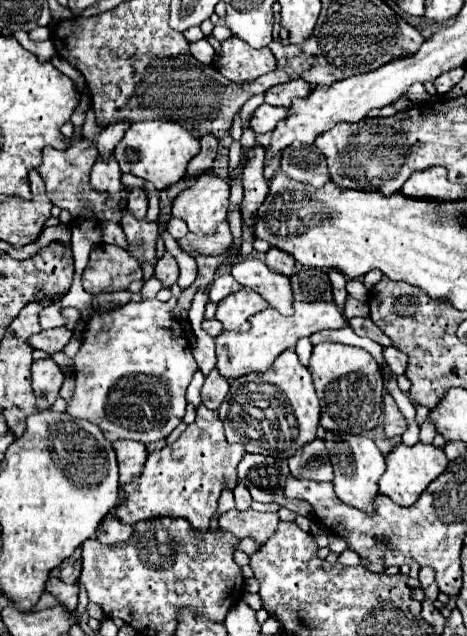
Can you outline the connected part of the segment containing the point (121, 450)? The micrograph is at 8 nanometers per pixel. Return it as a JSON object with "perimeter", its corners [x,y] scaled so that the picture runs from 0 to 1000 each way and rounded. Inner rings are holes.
{"perimeter":[[[246,693],[242,706],[255,725],[255,763],[259,763],[255,788],[263,788],[263,763],[272,763],[276,756],[302,747],[310,722],[315,722],[315,703],[289,693]]]}

